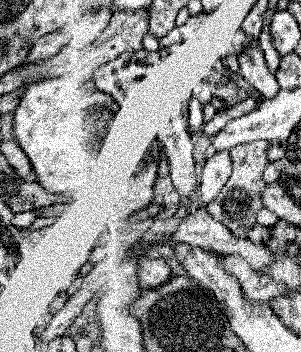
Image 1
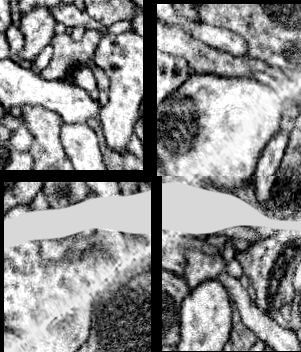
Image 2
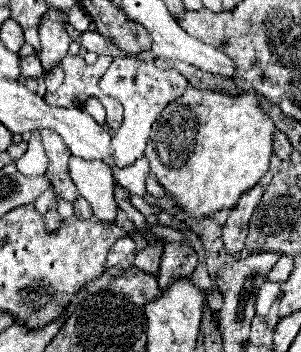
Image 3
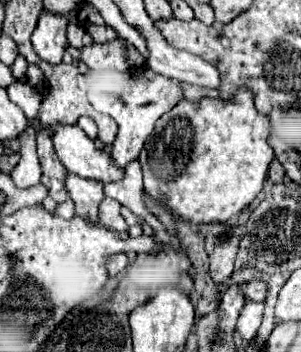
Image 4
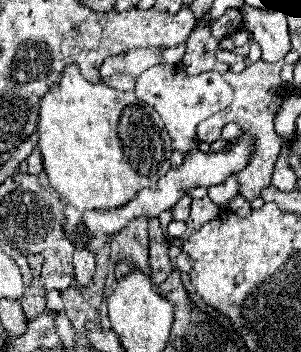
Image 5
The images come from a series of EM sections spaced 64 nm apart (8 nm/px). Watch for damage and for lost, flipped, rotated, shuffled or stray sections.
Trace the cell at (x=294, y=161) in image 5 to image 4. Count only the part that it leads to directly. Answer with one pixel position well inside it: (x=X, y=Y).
(x=7, y=163)

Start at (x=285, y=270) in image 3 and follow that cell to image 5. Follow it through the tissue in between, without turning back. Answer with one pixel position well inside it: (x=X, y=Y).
(x=58, y=281)

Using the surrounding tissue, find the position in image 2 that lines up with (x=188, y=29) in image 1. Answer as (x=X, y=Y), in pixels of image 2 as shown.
(x=74, y=19)

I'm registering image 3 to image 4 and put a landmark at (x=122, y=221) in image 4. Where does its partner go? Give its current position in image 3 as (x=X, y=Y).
(x=132, y=206)

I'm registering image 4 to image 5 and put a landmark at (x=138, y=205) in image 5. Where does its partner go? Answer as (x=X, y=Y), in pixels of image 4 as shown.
(x=172, y=209)

